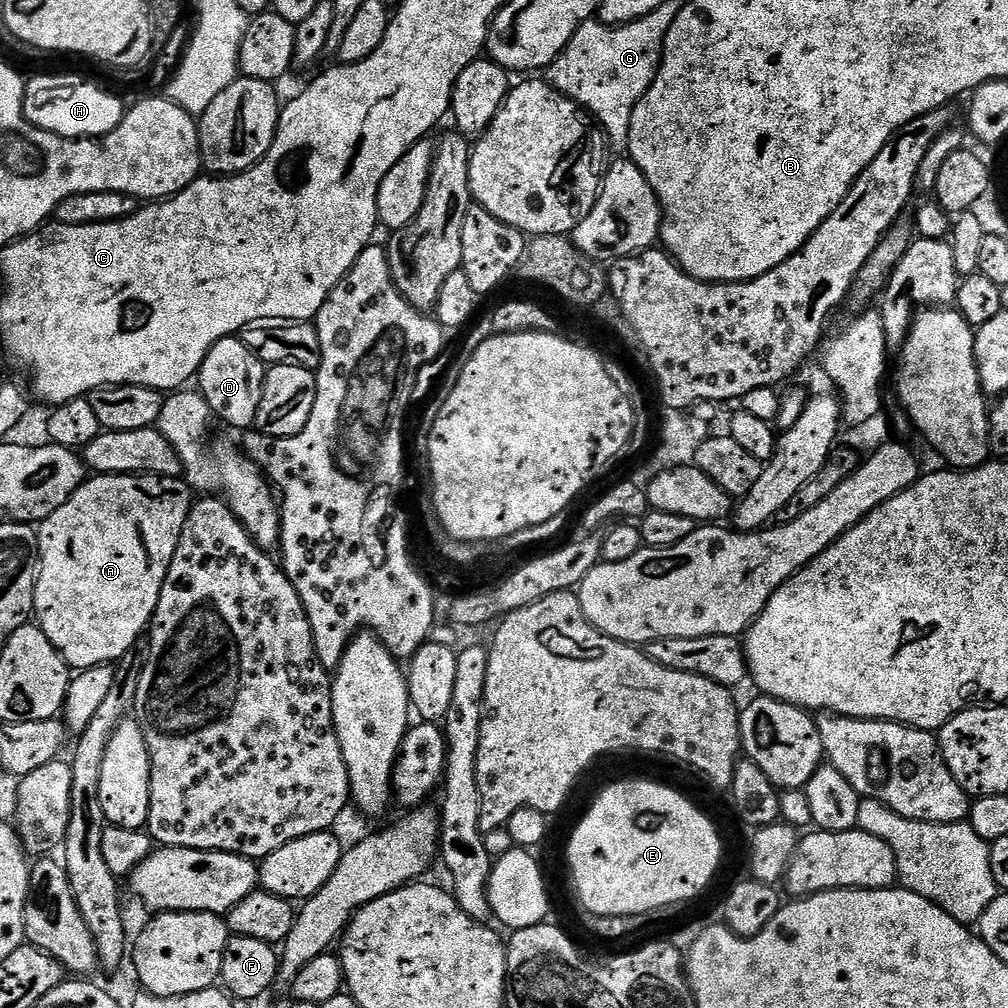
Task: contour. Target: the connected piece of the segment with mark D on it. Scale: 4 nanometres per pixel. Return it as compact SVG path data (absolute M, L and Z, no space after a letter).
M228 336L206 354L198 373L198 391L217 421L225 420L232 428L248 430L255 425L258 406L262 402L265 371L264 361L244 345L243 339Z

